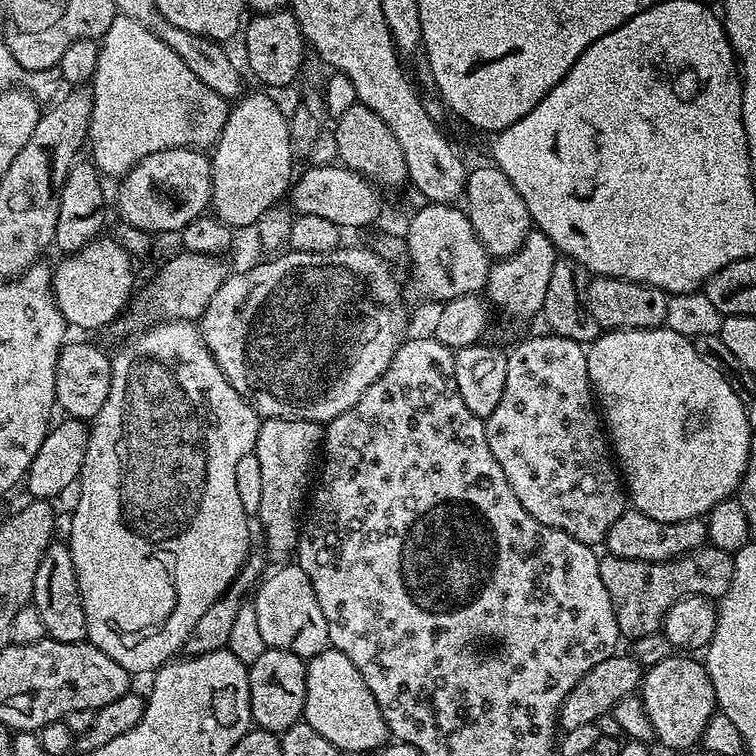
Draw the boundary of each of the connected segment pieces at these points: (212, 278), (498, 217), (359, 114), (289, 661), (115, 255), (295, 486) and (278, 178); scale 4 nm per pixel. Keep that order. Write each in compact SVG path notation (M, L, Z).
M185 250L178 251L177 256L172 257L160 268L160 273L145 286L137 291L134 296L134 308L136 304L136 320L140 326L152 326L157 322L167 322L170 320L191 320L199 321L204 315L206 306L210 306L210 298L218 294L218 286L222 286L224 279L230 275L230 268L223 264L219 255L206 255L204 253L192 253Z
M473 167L464 183L463 199L468 200L466 211L470 226L474 226L474 234L478 234L489 257L503 258L514 254L522 246L526 234L533 231L534 225L526 210L526 202L522 202L522 194L514 190L514 182L510 182L500 168Z
M359 102L350 106L350 110L342 114L342 118L334 121L334 135L336 155L345 168L356 171L381 189L396 188L407 181L406 158L402 158L398 138L394 138L390 126L386 126L386 122L382 122L382 118L374 114L374 110Z
M265 648L262 658L248 665L250 682L250 710L252 723L265 732L284 732L290 726L301 723L306 702L305 660L286 650Z
M97 238L63 259L60 265L55 265L52 289L65 325L104 328L127 304L129 307L134 296L132 283L136 276L132 273L134 257L123 244L111 238Z
M277 416L261 423L256 439L255 454L262 474L262 500L258 520L264 527L264 540L268 548L280 558L295 553L300 543L302 517L306 512L306 501L310 496L308 475L312 463L317 463L322 448L324 428L313 420L283 420Z
M249 91L231 105L232 113L230 113L230 108L227 115L223 117L222 127L219 129L218 139L214 144L216 149L210 152L212 161L212 202L210 208L215 218L227 224L232 230L248 228L251 224L253 227L270 209L277 207L283 201L280 200L283 196L285 199L289 195L294 183L294 173L292 174L294 153L292 151L292 135L288 125L289 117L268 97L271 95L267 91L259 91Z

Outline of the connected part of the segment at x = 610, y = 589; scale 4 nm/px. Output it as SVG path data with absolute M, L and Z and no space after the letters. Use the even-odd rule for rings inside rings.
M711 546L661 564L604 554L600 556L600 573L606 594L610 594L610 602L614 606L614 618L618 618L620 635L625 641L631 642L661 631L670 606L682 598L724 596L734 578L734 556L731 552Z

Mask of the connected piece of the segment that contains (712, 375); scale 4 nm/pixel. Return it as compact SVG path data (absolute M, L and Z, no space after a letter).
M667 326L621 328L605 331L593 344L587 345L586 351L588 353L588 380L592 383L594 399L610 441L610 451L618 465L618 471L626 489L627 499L635 511L646 514L650 518L658 518L658 522L682 522L704 518L707 517L710 509L718 506L718 502L729 499L739 489L740 480L744 477L744 471L748 465L750 442L754 438L754 433L748 425L748 410L745 401L743 399L740 401L739 394L732 389L732 384L728 381L731 379L725 373L714 370L714 366L709 366L698 355L698 350L694 350L691 339L675 333Z

